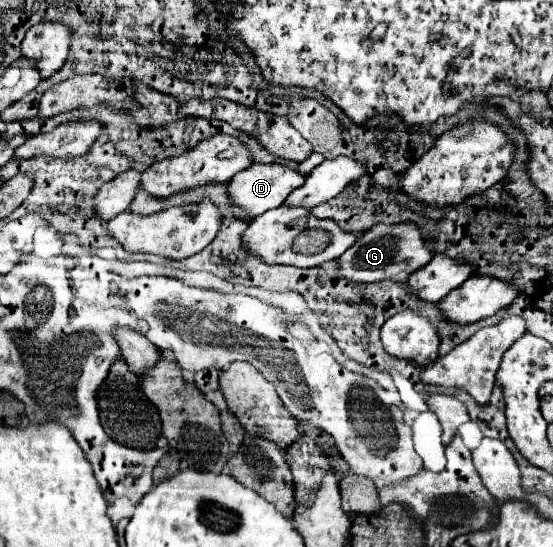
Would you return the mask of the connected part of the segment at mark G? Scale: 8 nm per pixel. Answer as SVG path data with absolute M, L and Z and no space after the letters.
M399 223L399 225L375 225L365 231L339 259L337 269L339 277L353 281L353 283L377 283L377 281L405 281L413 271L427 265L433 257L429 249L431 243L421 239L421 229L413 223Z

